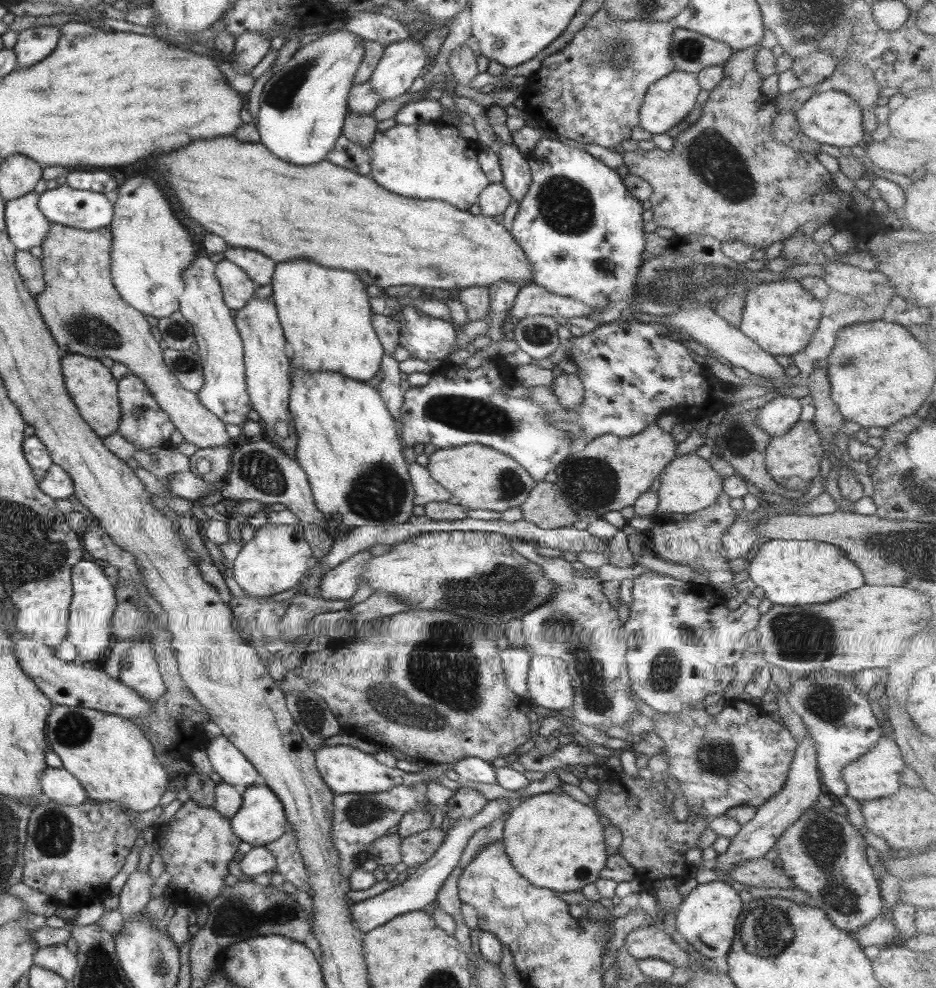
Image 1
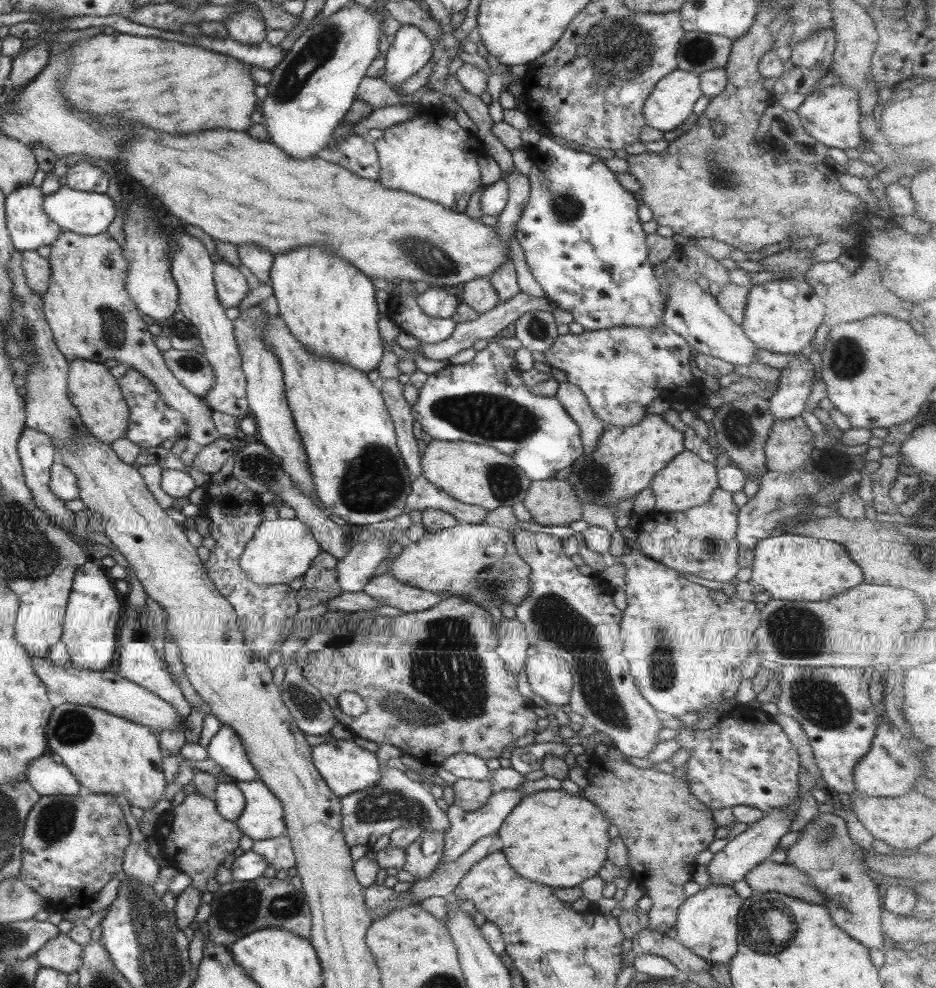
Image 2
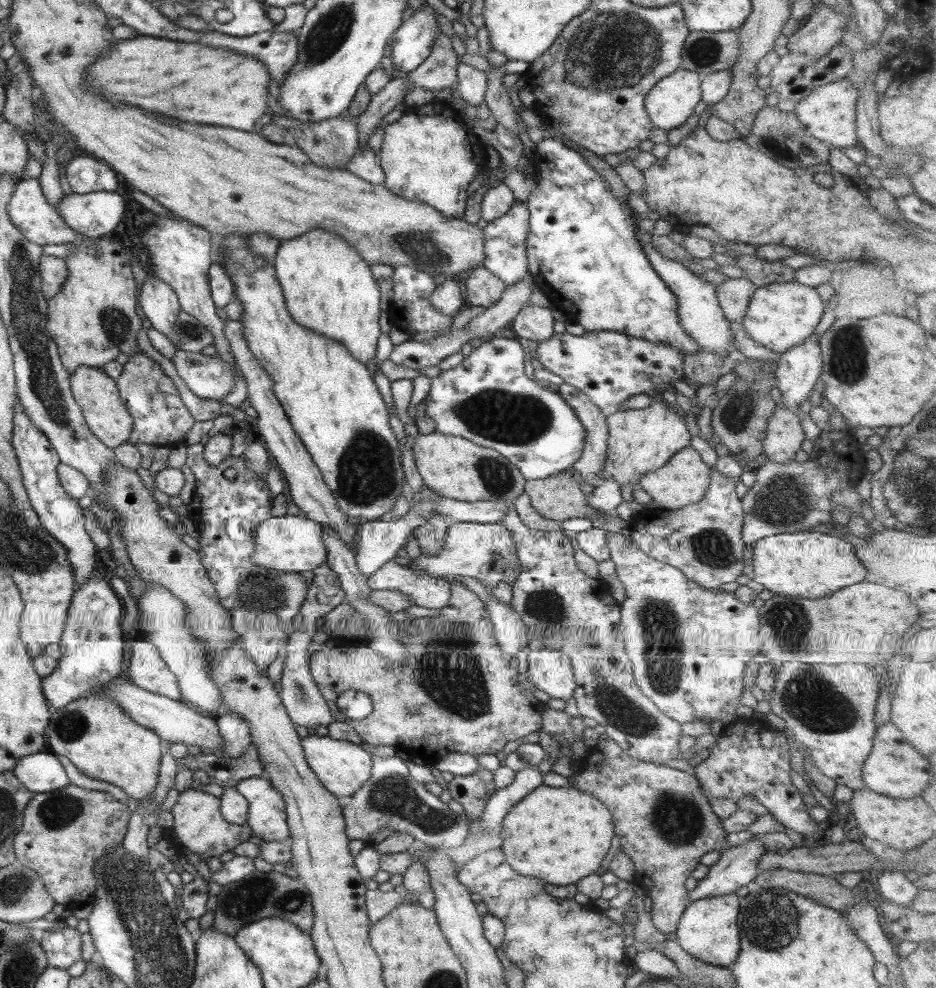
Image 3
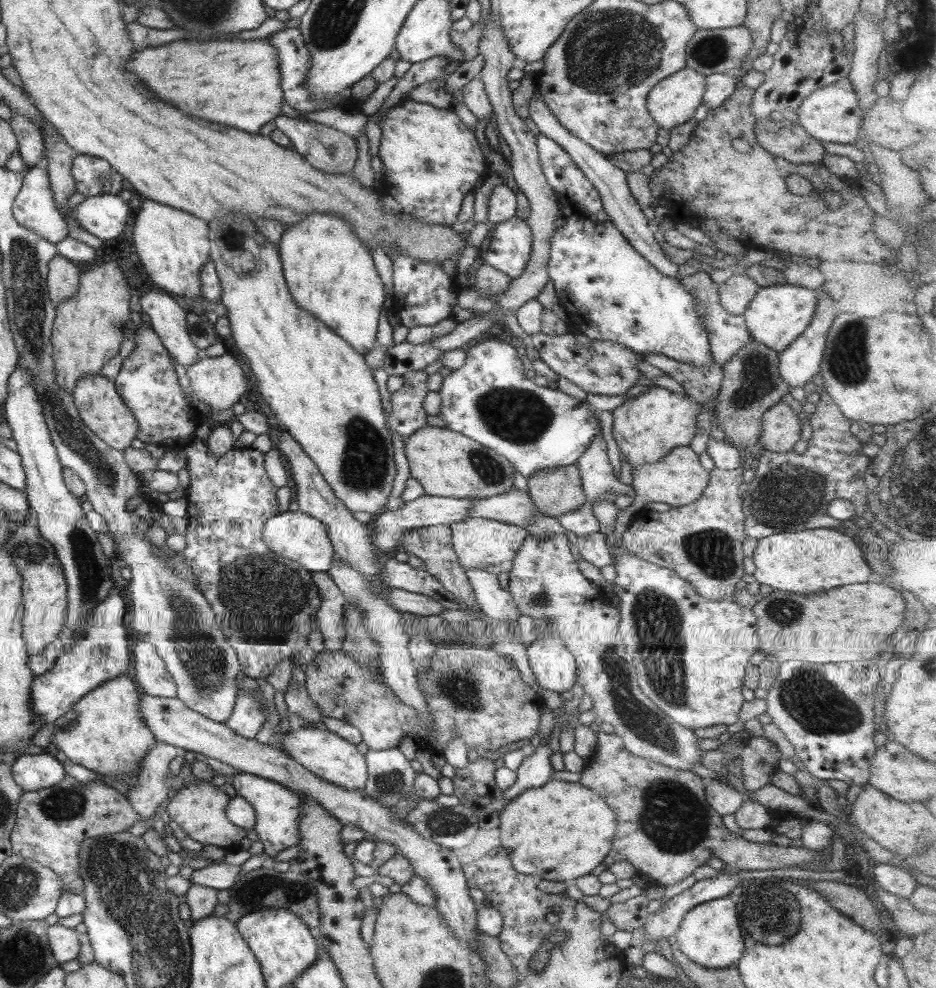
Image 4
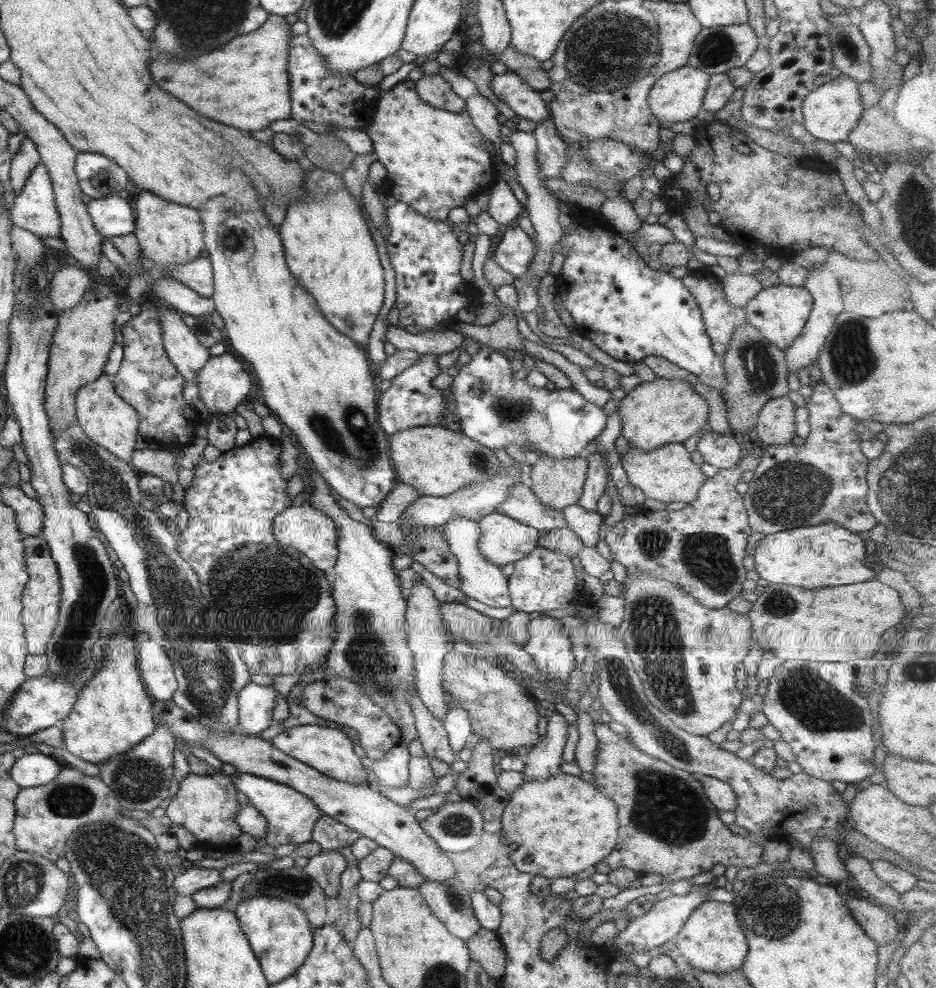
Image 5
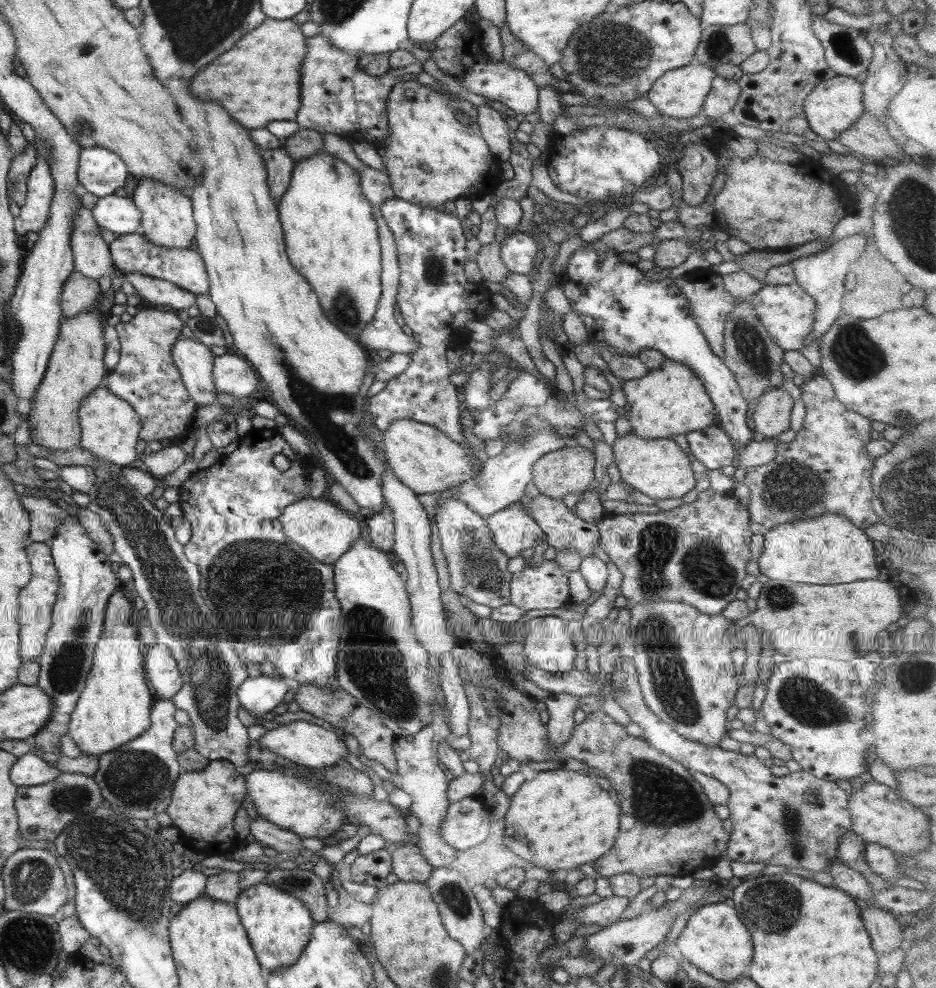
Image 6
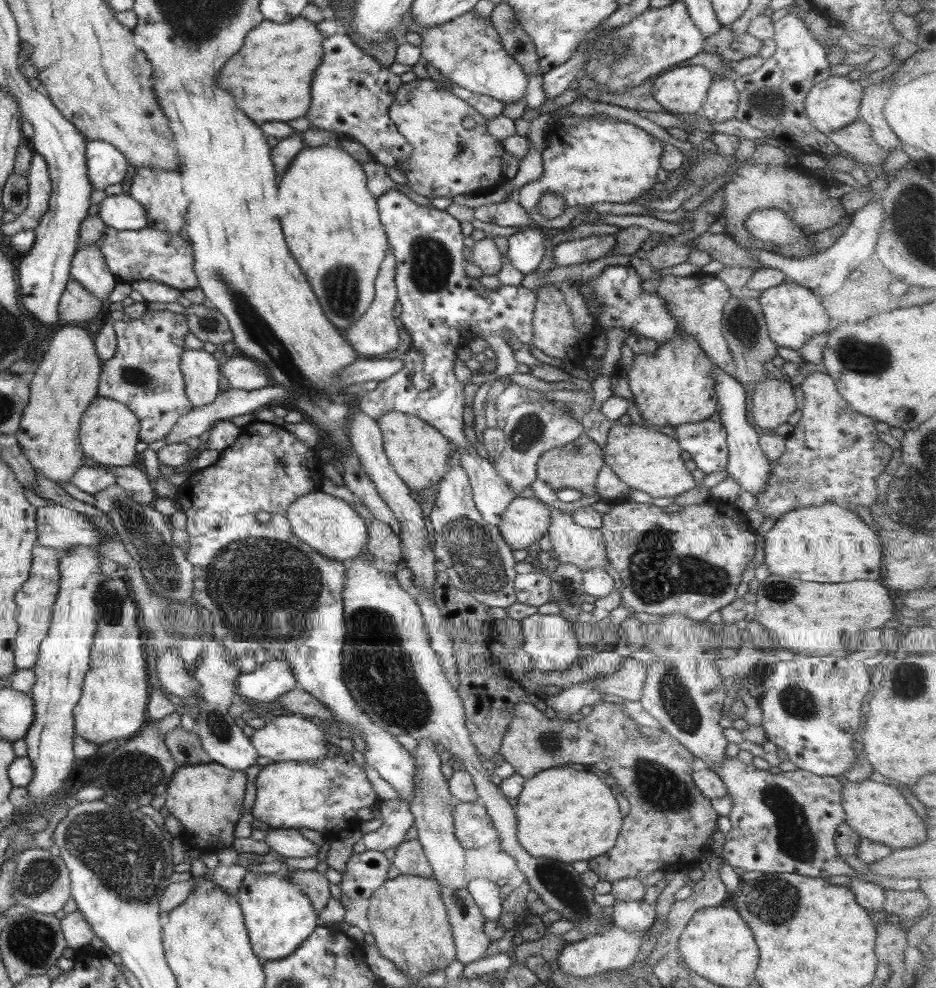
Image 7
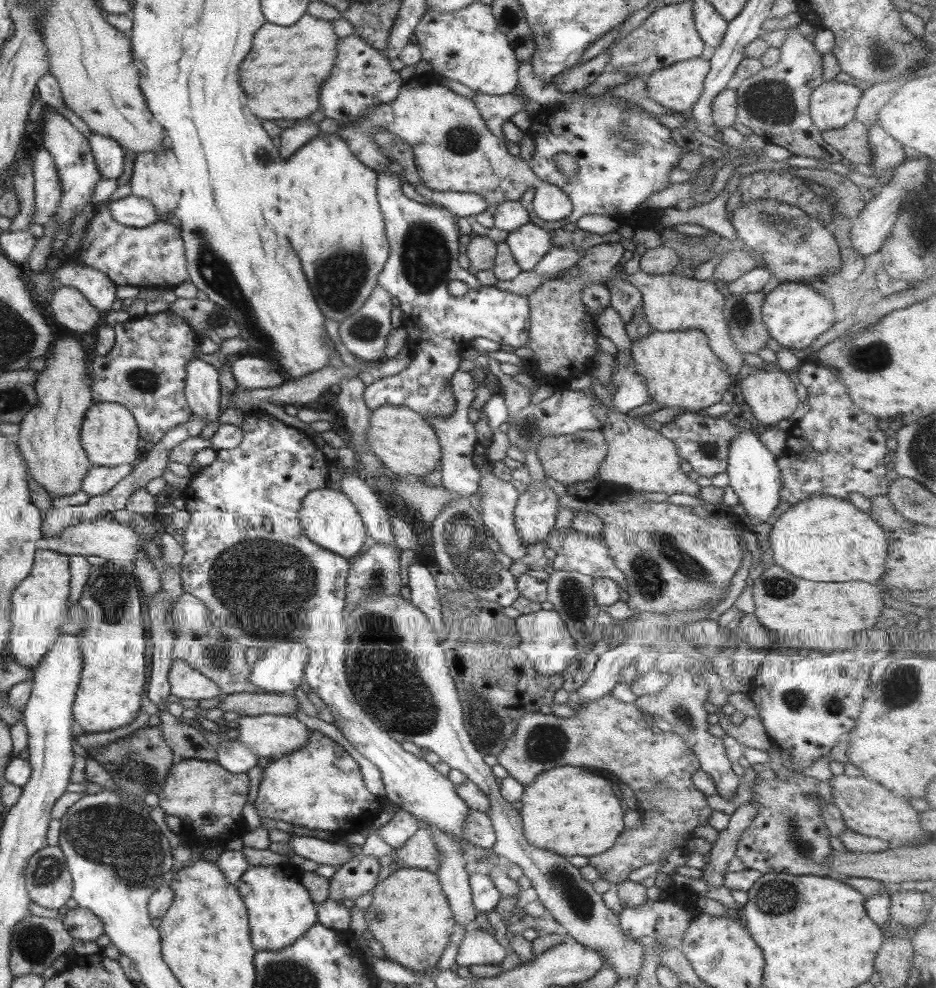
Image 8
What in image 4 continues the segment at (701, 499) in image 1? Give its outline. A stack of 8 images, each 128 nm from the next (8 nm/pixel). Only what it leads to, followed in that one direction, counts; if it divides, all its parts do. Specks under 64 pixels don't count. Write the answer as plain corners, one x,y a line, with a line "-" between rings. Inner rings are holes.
677,446
671,448
663,458
655,460
653,464
639,464
631,472
632,481
629,486
633,487
634,499
625,509
618,510
617,522
613,526
613,532
607,534
605,545
610,549
611,560
615,561
615,544
621,543
623,531
629,522
647,502
663,502
671,507
685,506
700,497
703,488
707,486
708,471
699,462
698,456
689,446

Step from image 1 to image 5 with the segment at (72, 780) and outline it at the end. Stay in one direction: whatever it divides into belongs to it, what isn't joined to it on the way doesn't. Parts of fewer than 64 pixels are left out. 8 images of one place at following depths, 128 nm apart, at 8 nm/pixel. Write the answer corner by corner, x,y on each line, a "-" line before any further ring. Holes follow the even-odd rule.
17,753
14,767
10,770
10,776
19,788
33,788
51,782
61,769
49,755

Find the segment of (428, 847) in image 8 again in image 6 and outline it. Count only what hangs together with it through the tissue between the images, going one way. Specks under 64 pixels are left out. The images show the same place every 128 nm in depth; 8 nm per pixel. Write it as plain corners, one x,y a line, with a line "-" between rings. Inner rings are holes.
417,845
399,846
390,851
391,874
403,882
421,882
429,878
432,866
421,856

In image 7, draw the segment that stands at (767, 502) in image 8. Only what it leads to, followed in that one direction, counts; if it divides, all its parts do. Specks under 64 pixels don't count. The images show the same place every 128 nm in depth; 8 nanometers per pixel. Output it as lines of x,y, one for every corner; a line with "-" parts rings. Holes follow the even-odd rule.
719,367
711,369
711,376
715,380
715,396
719,408
719,421
721,426
725,428
726,445
727,445
727,464
725,469
727,476
735,480
741,491
750,492
751,495
757,496
757,493
765,487
767,483
767,475
771,469
771,461
767,460
767,456
761,452
758,445
759,435
755,433
755,429
747,422
747,410
745,409
746,395
743,386
733,377
727,375
725,371

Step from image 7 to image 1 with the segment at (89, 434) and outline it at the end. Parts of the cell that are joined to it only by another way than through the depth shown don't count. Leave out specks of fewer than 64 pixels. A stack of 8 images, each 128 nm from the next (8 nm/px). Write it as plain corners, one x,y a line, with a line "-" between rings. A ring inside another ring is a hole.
63,354
60,367
65,390
77,407
81,419
101,438
117,432
120,418
117,381
110,370
101,365
98,359
90,359
78,354

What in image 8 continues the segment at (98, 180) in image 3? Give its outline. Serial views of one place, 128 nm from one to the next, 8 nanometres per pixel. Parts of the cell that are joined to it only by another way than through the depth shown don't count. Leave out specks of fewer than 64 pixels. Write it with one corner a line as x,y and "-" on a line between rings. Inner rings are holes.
89,133
88,144
100,179
117,179
123,171
123,150
111,138

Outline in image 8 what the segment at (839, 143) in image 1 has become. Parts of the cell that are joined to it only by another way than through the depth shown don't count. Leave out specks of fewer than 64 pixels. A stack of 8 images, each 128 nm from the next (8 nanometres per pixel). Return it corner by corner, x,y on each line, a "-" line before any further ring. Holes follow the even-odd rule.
823,81
809,97
811,122
819,131
835,130
854,118
861,91
854,82

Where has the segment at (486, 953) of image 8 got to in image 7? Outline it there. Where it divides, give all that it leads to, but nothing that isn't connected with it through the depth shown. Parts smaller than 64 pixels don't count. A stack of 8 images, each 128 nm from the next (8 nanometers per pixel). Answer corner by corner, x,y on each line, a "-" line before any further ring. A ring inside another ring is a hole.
440,887
440,902
449,918
455,959
465,965
483,958
490,943
489,938
483,933
484,916
474,904
466,887

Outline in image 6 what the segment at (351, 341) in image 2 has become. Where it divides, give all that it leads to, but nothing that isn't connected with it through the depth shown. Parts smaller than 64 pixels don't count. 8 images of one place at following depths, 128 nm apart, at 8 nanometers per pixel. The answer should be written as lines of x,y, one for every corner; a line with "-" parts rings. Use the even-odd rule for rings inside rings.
315,154
294,164
288,188
276,206
283,228
285,252
291,266
311,284
327,320
353,340
371,320
381,294
380,246
377,223
372,218
372,206
361,193
355,171
329,154

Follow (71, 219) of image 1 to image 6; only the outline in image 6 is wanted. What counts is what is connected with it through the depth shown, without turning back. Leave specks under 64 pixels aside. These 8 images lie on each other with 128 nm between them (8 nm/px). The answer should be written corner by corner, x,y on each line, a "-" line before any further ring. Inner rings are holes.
113,194
98,198
90,210
97,226
105,228
114,235
135,233
140,230
140,213
131,199

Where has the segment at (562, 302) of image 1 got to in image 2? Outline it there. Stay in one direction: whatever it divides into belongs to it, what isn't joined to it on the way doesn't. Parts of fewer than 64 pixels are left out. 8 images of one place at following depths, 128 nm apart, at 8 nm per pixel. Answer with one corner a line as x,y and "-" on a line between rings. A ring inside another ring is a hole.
517,293
515,296
497,303
495,307
483,314
478,314
477,318
471,321
465,321
462,323
456,323
453,327
453,332
441,342
435,342
435,344
419,344
417,349
406,349
409,354
409,358
413,361
417,361
418,356
422,356
424,359
429,360
445,360
451,358
454,354
457,354
460,350
465,348
471,348
475,340
492,340
498,337
500,330
503,330
510,322
516,321
522,314
529,312
529,310
543,310
543,312
553,312
553,309
558,308
557,303
550,301
547,297
533,297
526,293

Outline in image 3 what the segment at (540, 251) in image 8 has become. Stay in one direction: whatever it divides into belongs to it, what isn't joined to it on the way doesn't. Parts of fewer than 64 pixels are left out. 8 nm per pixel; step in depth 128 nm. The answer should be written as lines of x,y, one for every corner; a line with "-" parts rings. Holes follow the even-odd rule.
514,199
513,205
503,216
491,220
483,229
483,255
485,258
483,258
481,266
492,276
501,280
506,288
520,282
528,273
527,256
525,256
525,239
528,228
526,204

